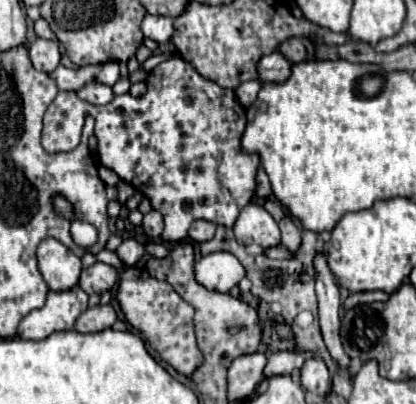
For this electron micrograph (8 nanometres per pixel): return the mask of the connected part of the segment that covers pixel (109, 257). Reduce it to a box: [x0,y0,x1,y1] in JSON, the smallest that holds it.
[96,249,124,271]

